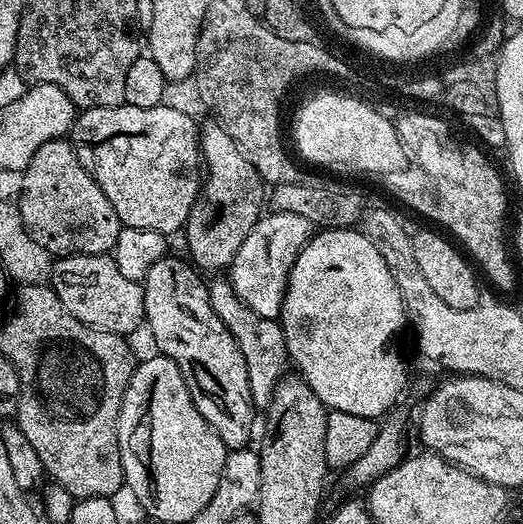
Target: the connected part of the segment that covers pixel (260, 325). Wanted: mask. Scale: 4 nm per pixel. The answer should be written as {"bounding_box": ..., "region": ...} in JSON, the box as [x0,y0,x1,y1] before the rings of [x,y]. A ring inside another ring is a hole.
{"bounding_box":[207,280,289,407],"region":[[[230,280],[210,282],[207,294],[211,300],[213,311],[217,311],[217,319],[221,319],[221,323],[225,323],[229,335],[233,335],[233,339],[241,351],[241,359],[245,359],[251,401],[257,407],[270,405],[277,383],[289,369],[287,344],[282,324],[276,319],[265,319],[261,315],[257,315],[257,311],[245,307],[245,303],[241,303],[241,299],[233,291]]]}

